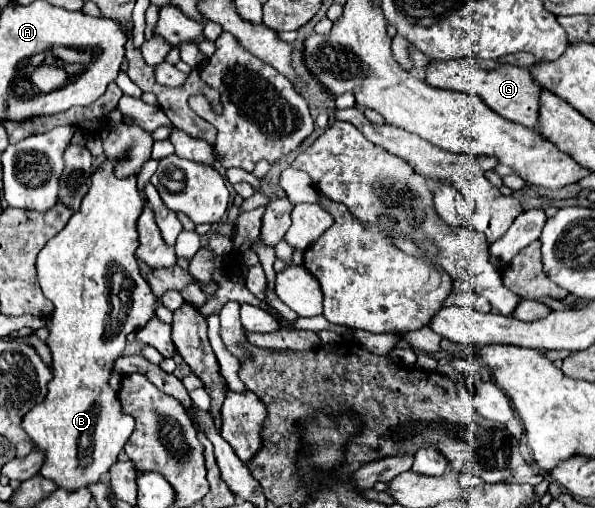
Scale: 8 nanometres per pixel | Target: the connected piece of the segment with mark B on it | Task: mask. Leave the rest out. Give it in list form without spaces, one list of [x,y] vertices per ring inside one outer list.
[[[104,161],[104,165],[92,175],[92,185],[82,199],[80,209],[70,217],[68,225],[38,253],[38,283],[46,299],[50,299],[54,305],[52,315],[46,317],[46,345],[52,353],[52,379],[48,383],[46,399],[22,417],[22,429],[28,433],[34,447],[44,451],[40,475],[66,491],[78,491],[98,483],[102,475],[116,463],[118,453],[134,431],[134,419],[122,413],[120,399],[108,381],[114,373],[114,361],[124,351],[126,335],[142,327],[156,313],[156,297],[150,291],[150,285],[142,279],[134,257],[140,245],[136,221],[142,213],[142,207],[144,197],[136,189],[136,177],[118,179],[112,173],[112,163]]]

